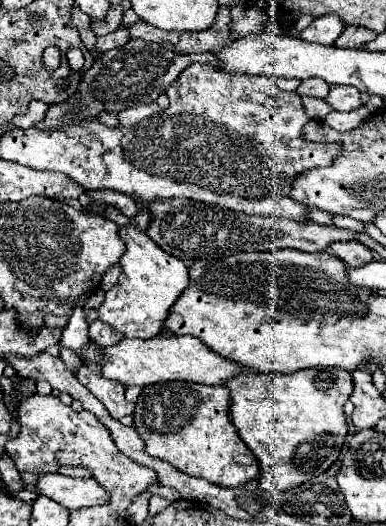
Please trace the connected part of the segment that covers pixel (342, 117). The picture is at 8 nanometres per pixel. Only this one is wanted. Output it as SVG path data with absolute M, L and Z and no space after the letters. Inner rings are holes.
M359 107L355 111L349 111L349 113L341 113L341 111L331 111L327 117L325 117L325 125L333 127L335 131L351 131L355 127L359 127L361 123L365 123L369 119L369 111L367 107Z

